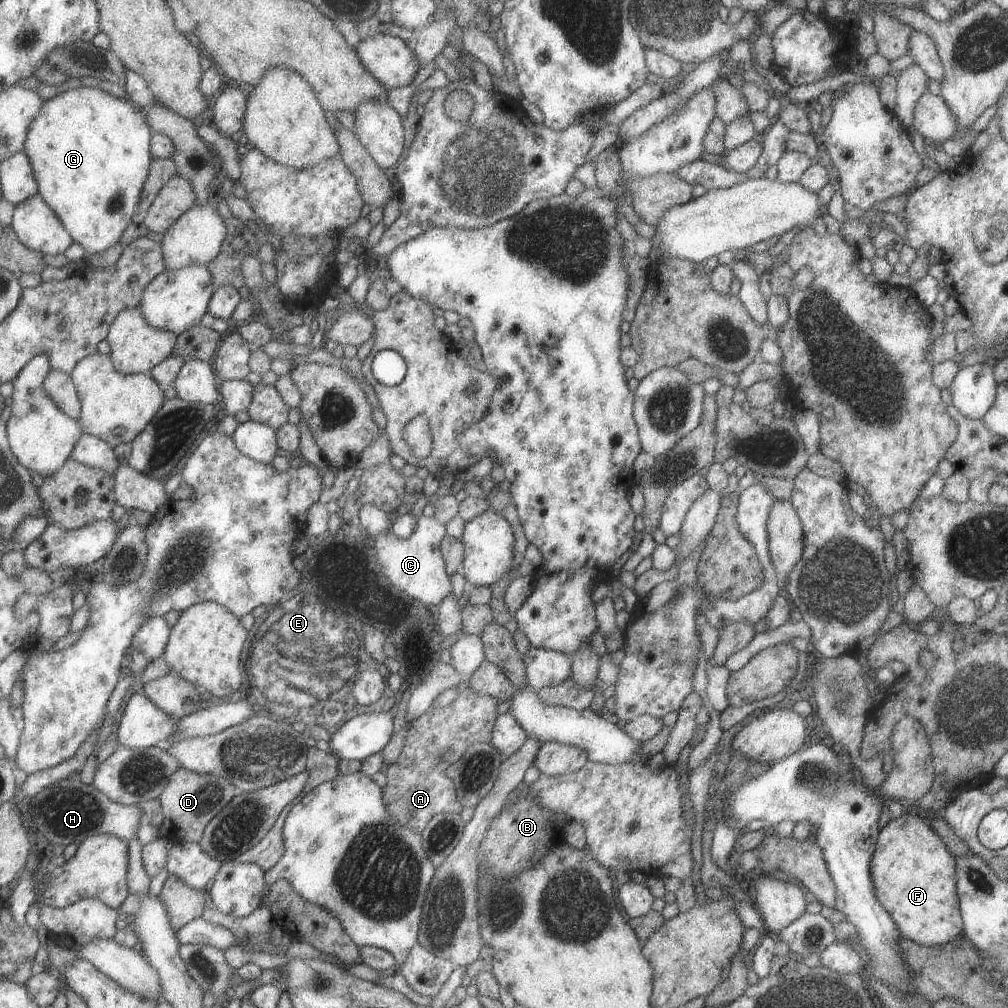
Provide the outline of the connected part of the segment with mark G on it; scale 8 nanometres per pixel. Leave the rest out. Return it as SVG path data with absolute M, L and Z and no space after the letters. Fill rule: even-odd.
M81 85L74 89L69 89L64 93L57 93L53 98L45 101L41 112L35 117L35 120L33 120L23 151L25 151L31 159L36 179L38 180L39 194L49 203L49 206L52 206L52 209L56 211L59 218L64 222L64 225L69 229L72 237L84 248L85 253L89 257L93 258L97 252L103 252L103 250L107 250L109 246L117 244L119 238L121 238L121 234L125 232L125 228L127 228L131 222L138 221L136 217L138 214L138 206L140 205L143 184L145 184L149 176L151 165L155 159L152 153L152 135L153 128L149 126L148 118L142 108L139 108L126 96L114 96L109 92L105 92L105 90L102 90L100 87Z

